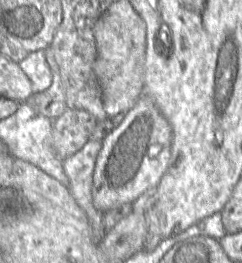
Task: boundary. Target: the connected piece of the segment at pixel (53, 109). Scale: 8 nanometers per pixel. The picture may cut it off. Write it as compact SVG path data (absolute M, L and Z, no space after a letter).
M47 47L44 51L46 61L52 73L52 83L45 91L32 94L28 101L41 114L51 120L55 120L61 116L67 108L65 93L60 69L51 47Z

